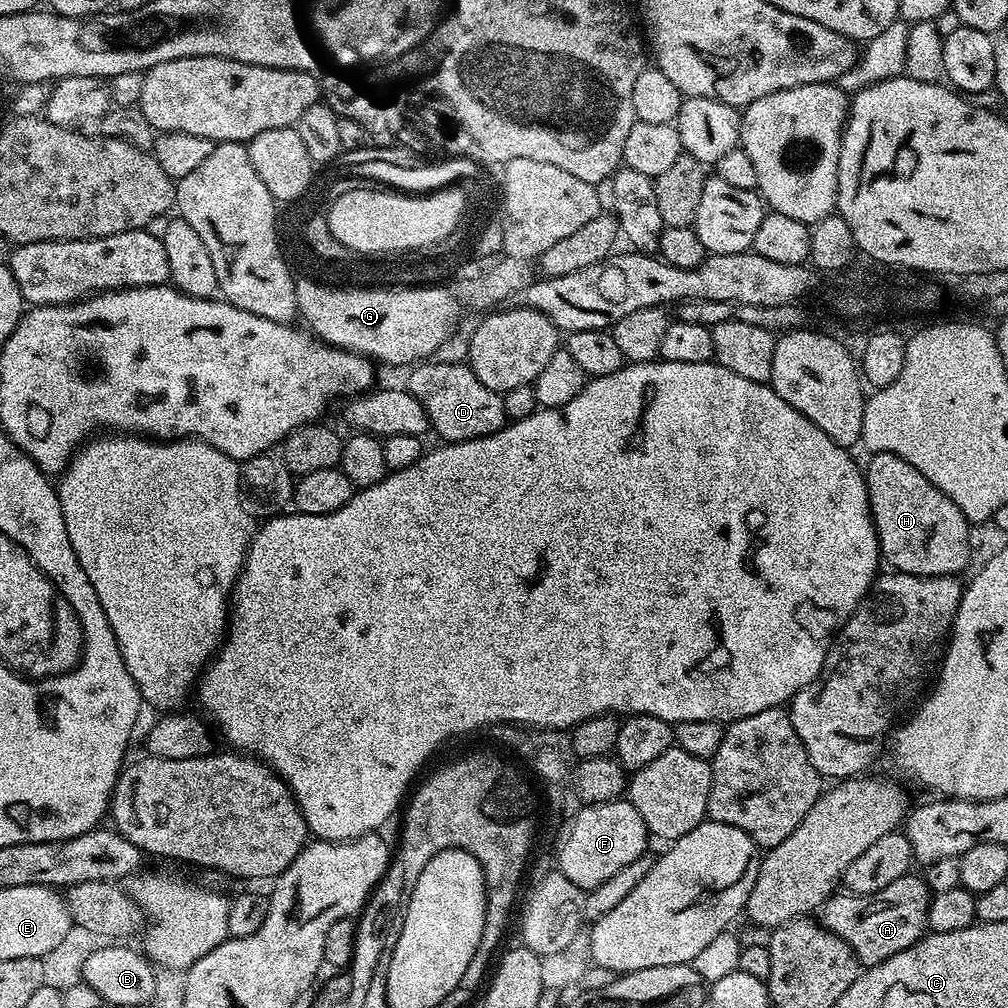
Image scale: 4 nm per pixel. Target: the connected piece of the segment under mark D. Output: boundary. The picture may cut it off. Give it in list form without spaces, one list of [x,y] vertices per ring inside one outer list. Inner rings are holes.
[[[420,362],[411,369],[406,387],[428,415],[428,423],[433,433],[437,432],[444,442],[457,440],[473,440],[494,434],[509,423],[504,405],[504,397],[499,392],[490,390],[490,386],[482,386],[478,382],[478,374],[468,367],[467,363],[432,364],[436,362]]]

